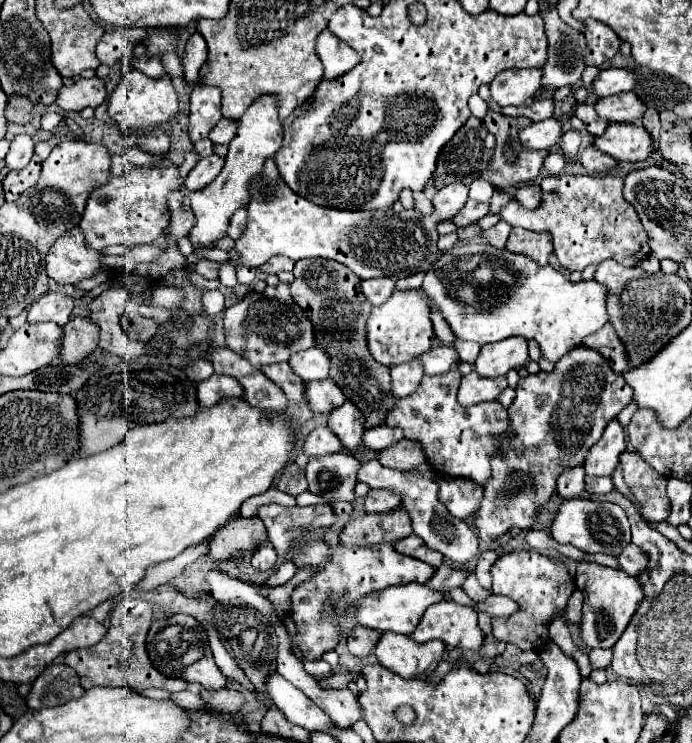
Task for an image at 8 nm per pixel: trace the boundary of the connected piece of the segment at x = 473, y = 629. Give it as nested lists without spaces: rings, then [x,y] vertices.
[[[451,599],[427,607],[411,637],[419,643],[439,639],[445,645],[469,651],[479,651],[483,647],[483,633],[477,625],[475,611]]]

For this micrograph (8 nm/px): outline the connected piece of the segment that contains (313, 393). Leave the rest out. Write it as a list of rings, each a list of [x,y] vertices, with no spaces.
[[[319,379],[319,381],[307,383],[305,399],[313,413],[327,415],[329,411],[333,411],[335,407],[339,407],[345,401],[345,395],[343,395],[341,387],[335,385],[333,379]]]

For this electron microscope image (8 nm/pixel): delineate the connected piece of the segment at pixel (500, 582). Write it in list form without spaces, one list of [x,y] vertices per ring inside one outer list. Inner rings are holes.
[[[515,549],[505,555],[501,555],[493,567],[491,567],[491,577],[493,577],[493,593],[497,595],[507,595],[515,603],[519,603],[519,611],[515,615],[509,615],[507,619],[503,617],[493,617],[493,637],[497,641],[513,643],[523,651],[539,651],[543,645],[549,643],[549,623],[553,613],[561,611],[575,591],[575,581],[569,575],[569,569],[563,561],[557,561],[553,557],[541,555],[535,549]]]

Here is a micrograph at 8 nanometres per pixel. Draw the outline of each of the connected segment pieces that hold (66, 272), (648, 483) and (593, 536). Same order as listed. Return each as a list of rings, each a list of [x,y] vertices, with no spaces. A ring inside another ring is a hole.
[[[73,227],[51,247],[47,255],[47,275],[57,283],[79,281],[79,271],[83,271],[83,277],[93,277],[101,271],[99,255],[99,251],[85,247],[83,233],[79,227]]]
[[[621,453],[619,463],[611,475],[615,489],[635,503],[641,517],[649,523],[667,521],[671,503],[665,493],[667,477],[643,463],[637,453]]]
[[[587,497],[567,499],[559,505],[555,519],[551,523],[551,537],[561,545],[569,543],[585,553],[607,553],[607,555],[619,555],[619,551],[623,551],[623,547],[631,543],[629,519],[625,511],[615,503],[591,501]]]

